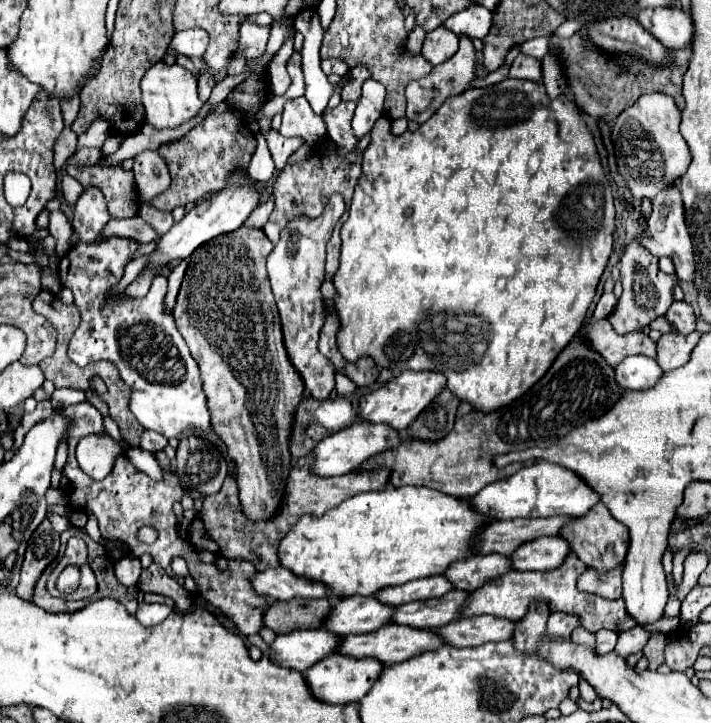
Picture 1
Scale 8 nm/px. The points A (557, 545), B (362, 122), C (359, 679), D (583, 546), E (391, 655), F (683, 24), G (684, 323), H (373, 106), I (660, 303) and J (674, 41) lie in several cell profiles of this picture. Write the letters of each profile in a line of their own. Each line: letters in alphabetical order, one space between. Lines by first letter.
A
B H
C
D
E
F J
G
I

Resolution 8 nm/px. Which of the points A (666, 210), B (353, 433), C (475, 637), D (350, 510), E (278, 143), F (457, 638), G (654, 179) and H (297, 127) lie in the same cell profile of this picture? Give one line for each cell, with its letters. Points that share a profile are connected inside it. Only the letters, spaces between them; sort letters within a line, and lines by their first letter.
A
B
C F
D
E
G
H

